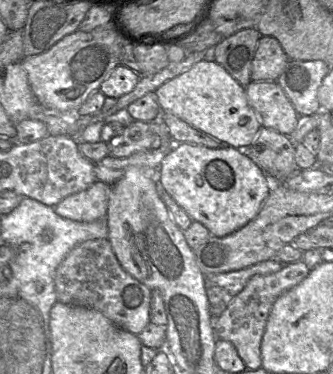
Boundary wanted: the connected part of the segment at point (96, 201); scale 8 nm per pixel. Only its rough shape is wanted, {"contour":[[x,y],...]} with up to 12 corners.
{"contour":[[98,180],[54,210],[77,222],[106,218],[110,185]]}

